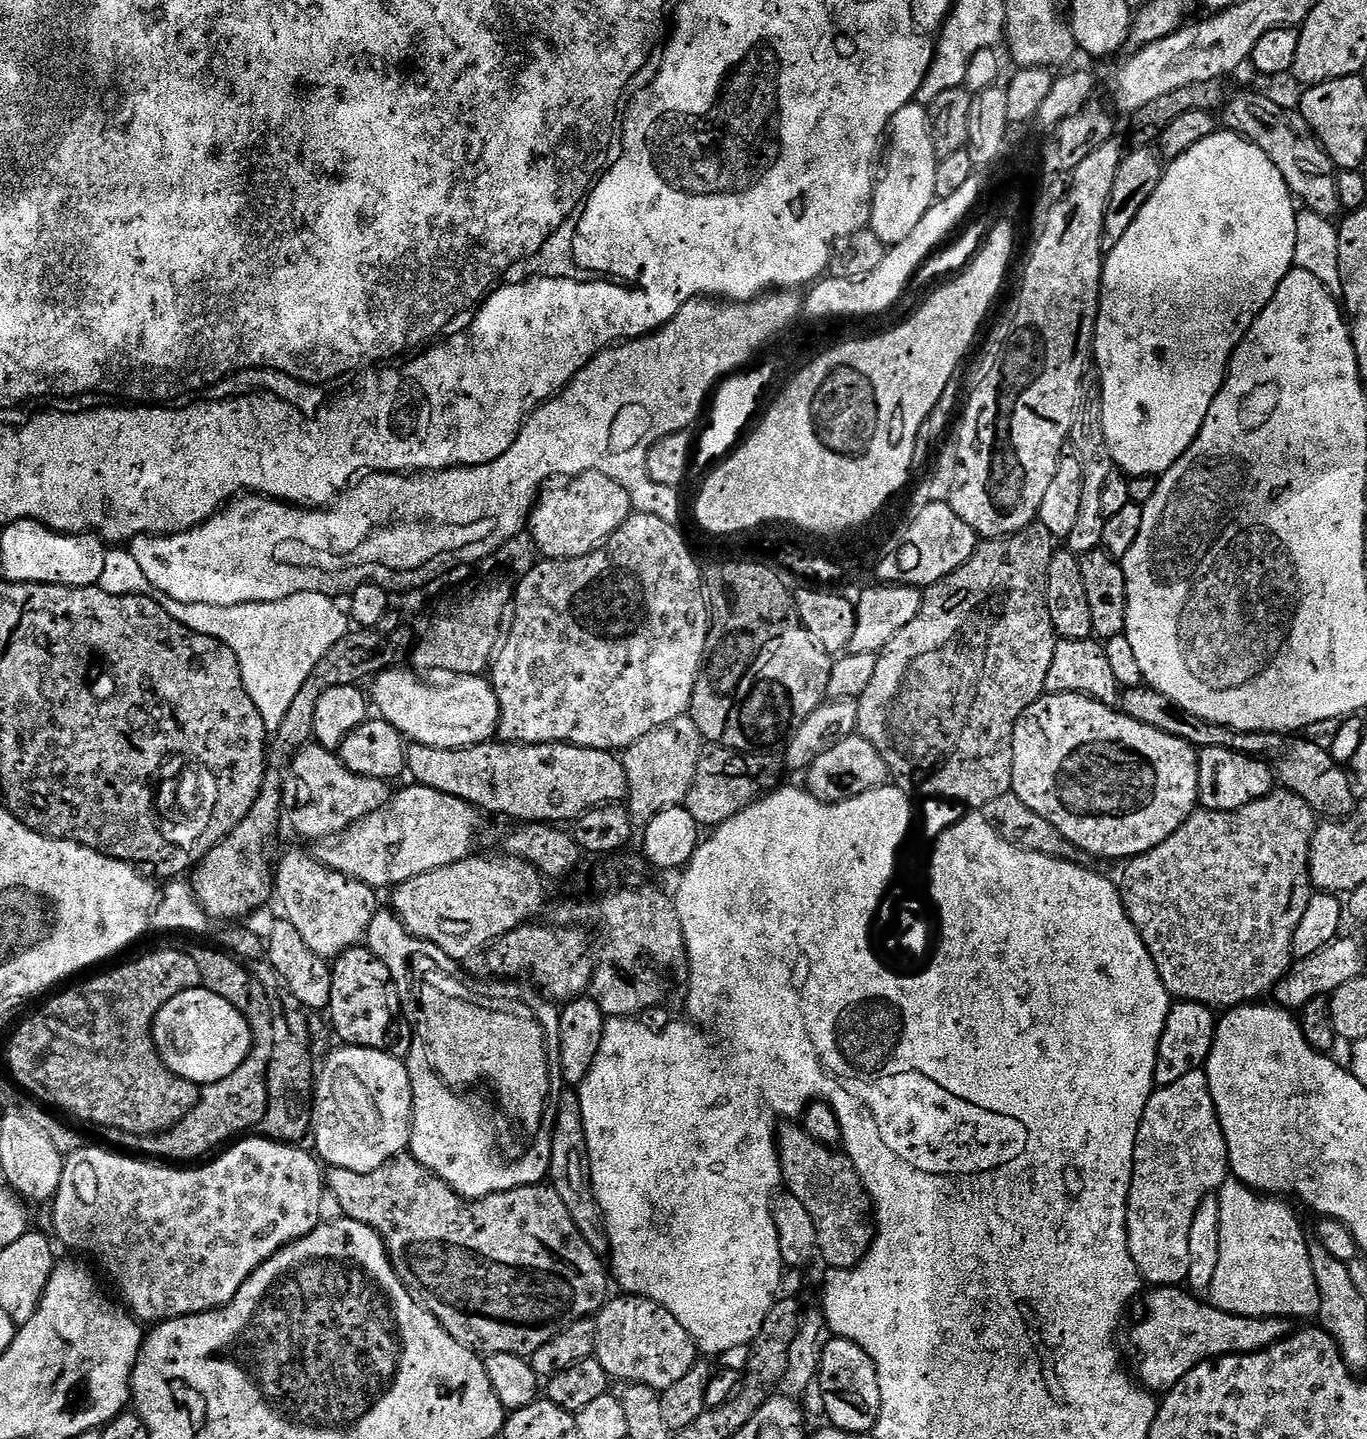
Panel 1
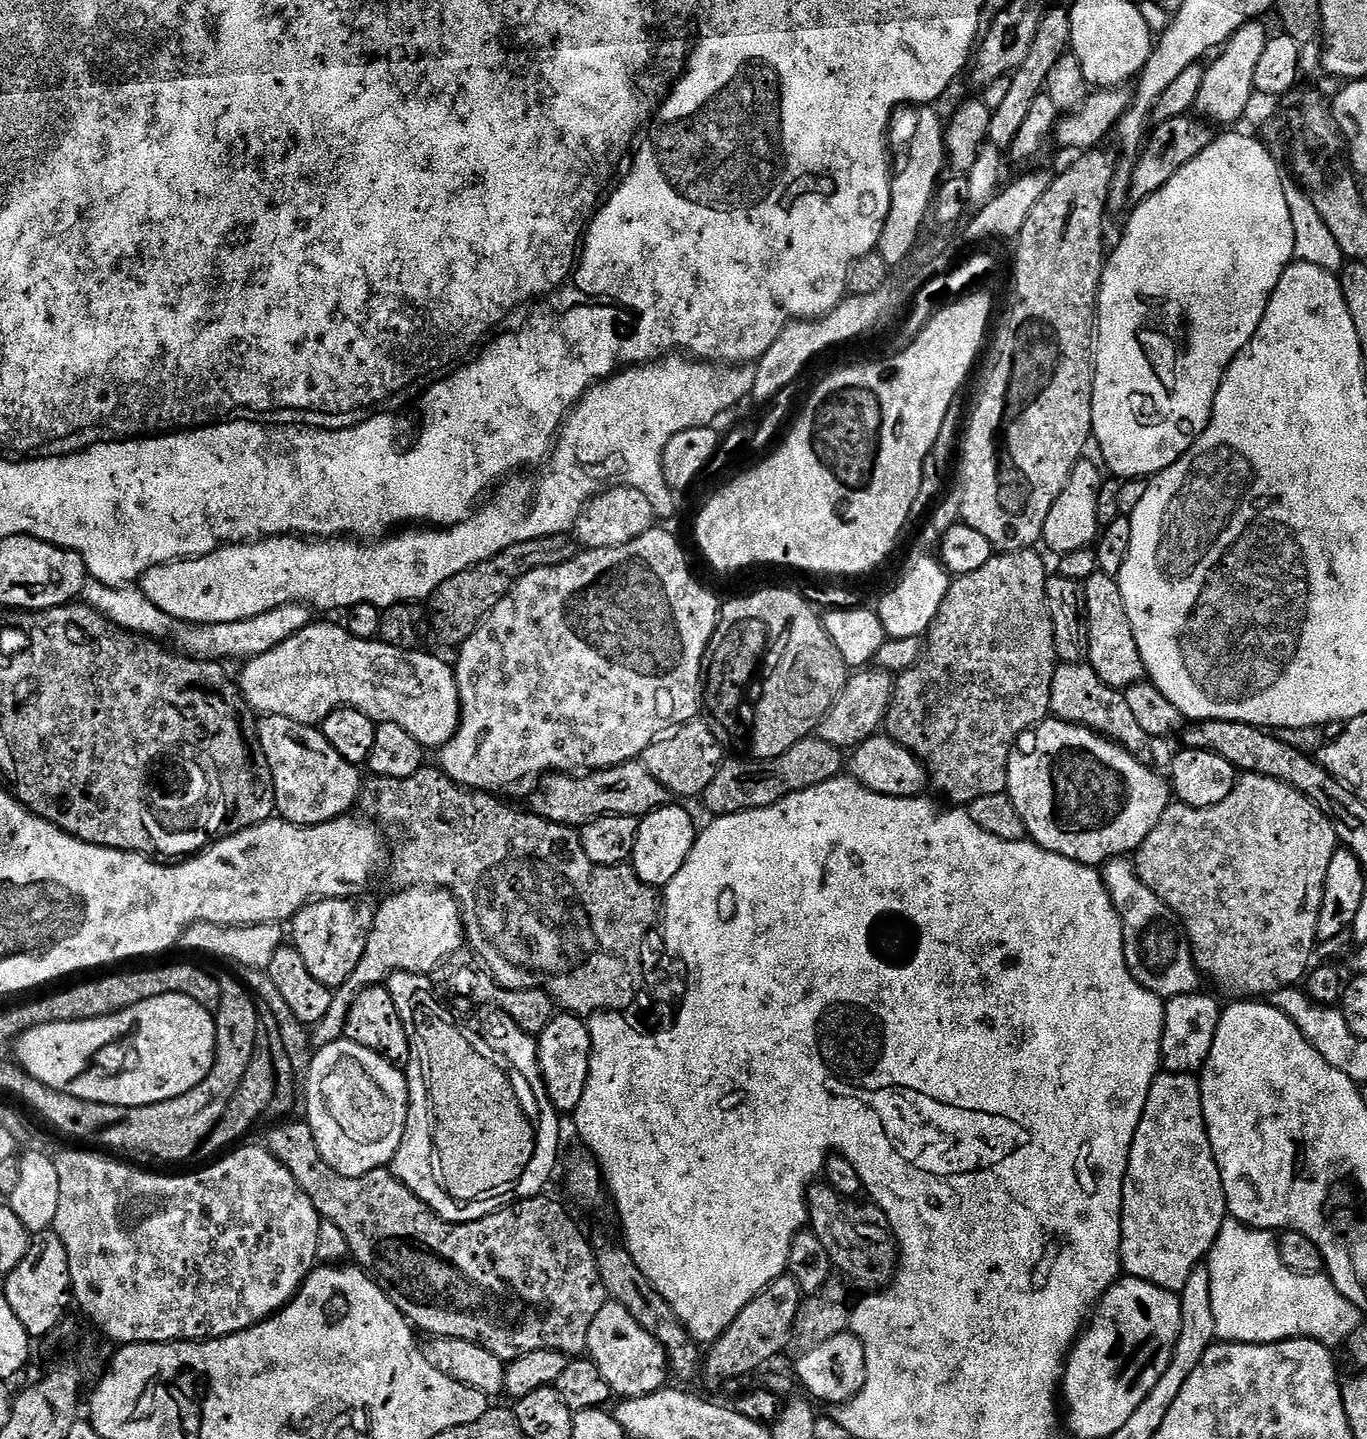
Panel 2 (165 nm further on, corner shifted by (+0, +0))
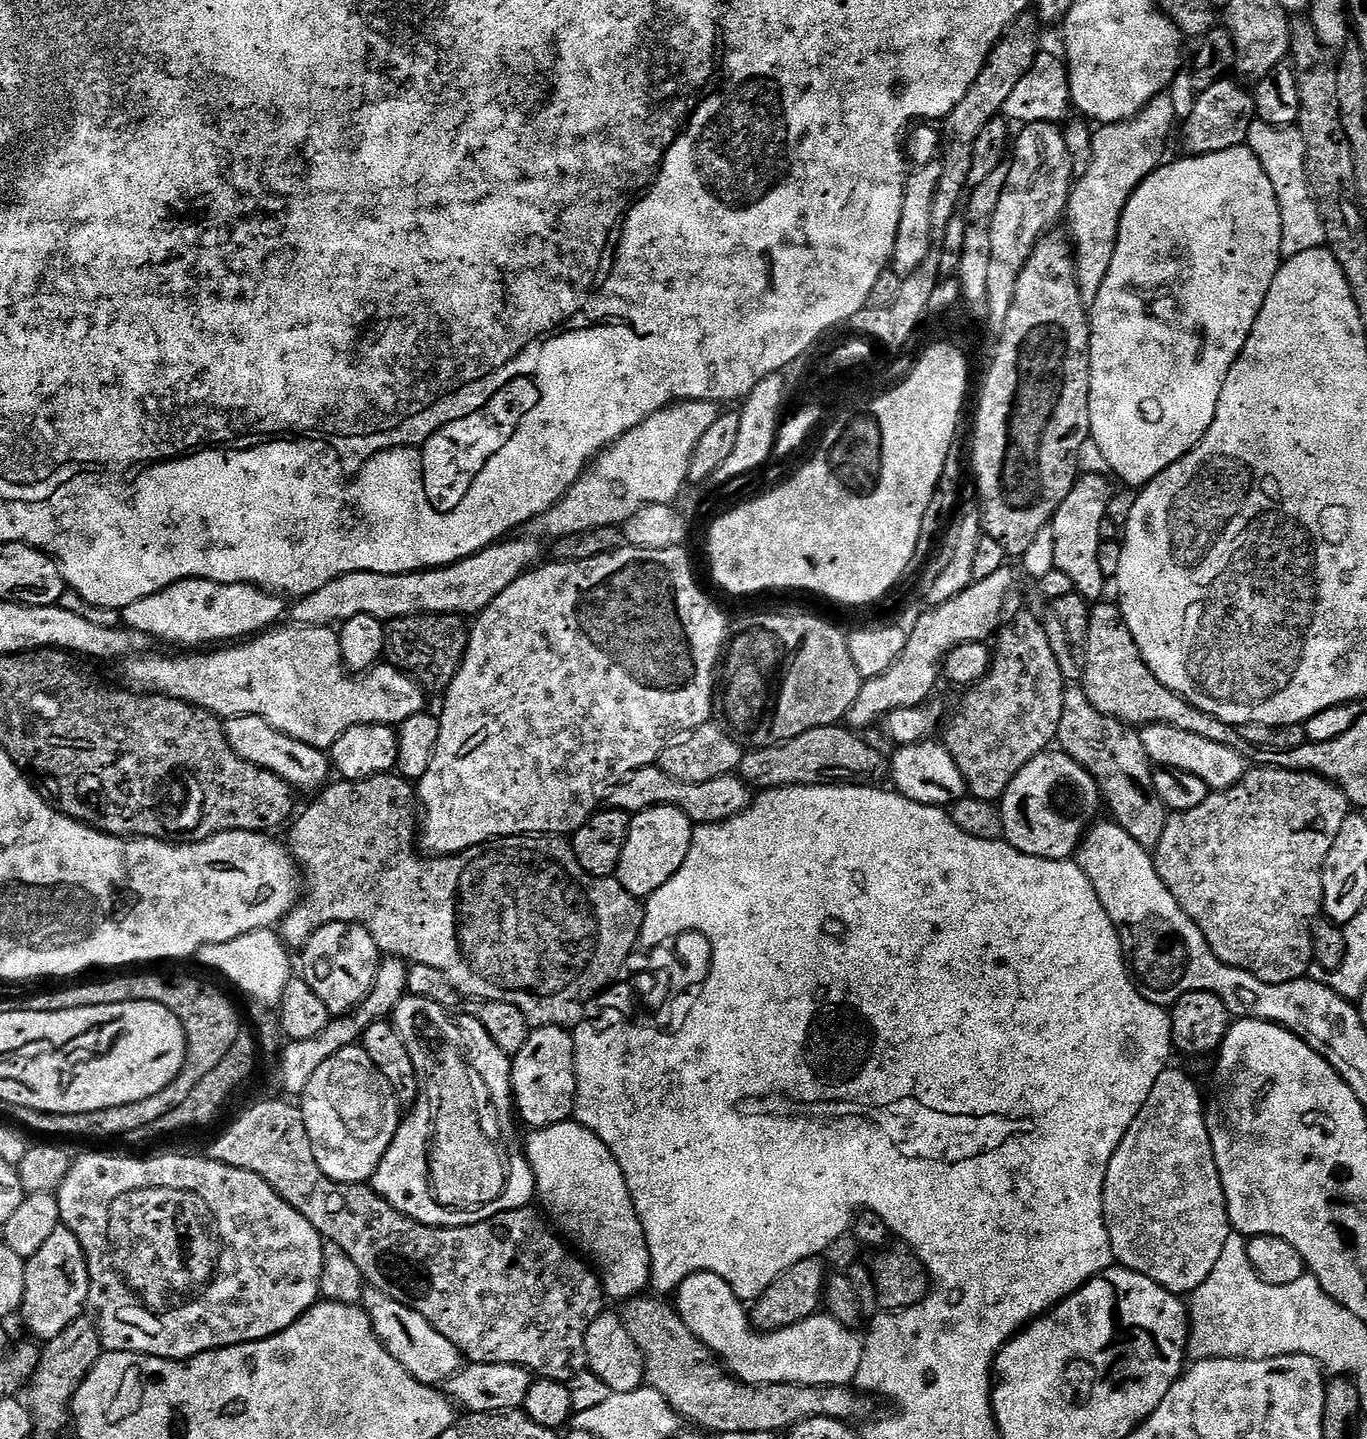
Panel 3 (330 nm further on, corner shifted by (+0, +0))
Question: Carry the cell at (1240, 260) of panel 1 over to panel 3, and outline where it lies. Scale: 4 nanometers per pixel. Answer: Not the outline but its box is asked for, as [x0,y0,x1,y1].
[1090,146,1282,486]

